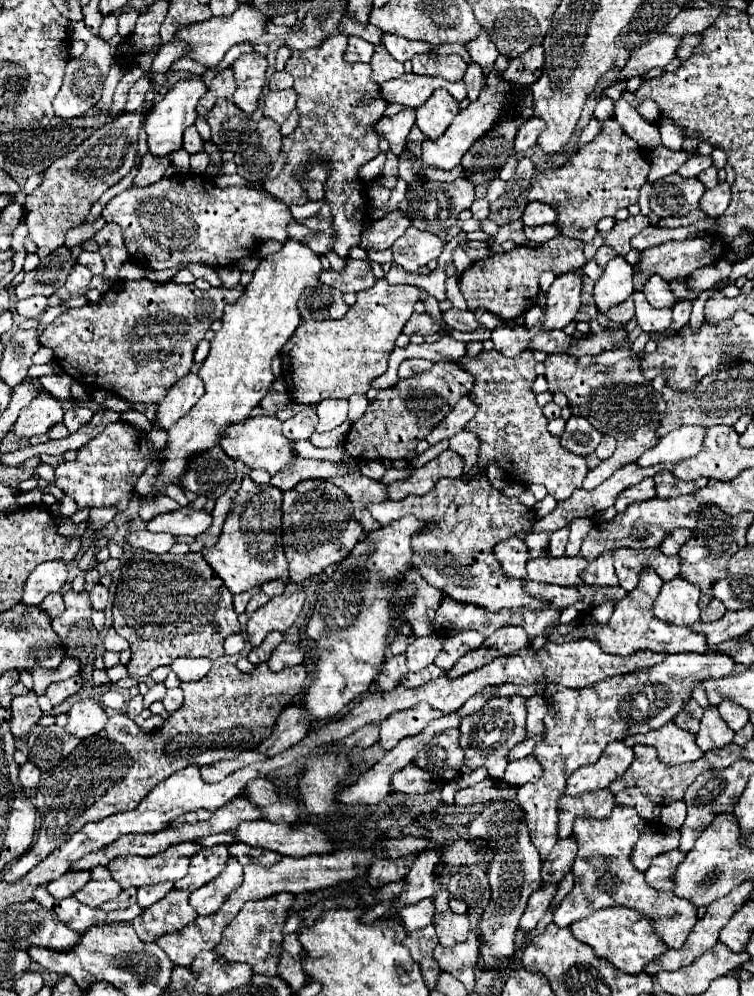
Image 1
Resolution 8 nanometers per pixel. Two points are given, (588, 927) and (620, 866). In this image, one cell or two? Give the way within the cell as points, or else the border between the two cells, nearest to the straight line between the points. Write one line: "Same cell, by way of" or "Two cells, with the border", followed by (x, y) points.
Two cells, with the border (571, 927), (575, 922), (588, 918), (599, 910), (612, 908), (613, 906), (624, 906), (625, 908), (636, 910), (651, 925)

